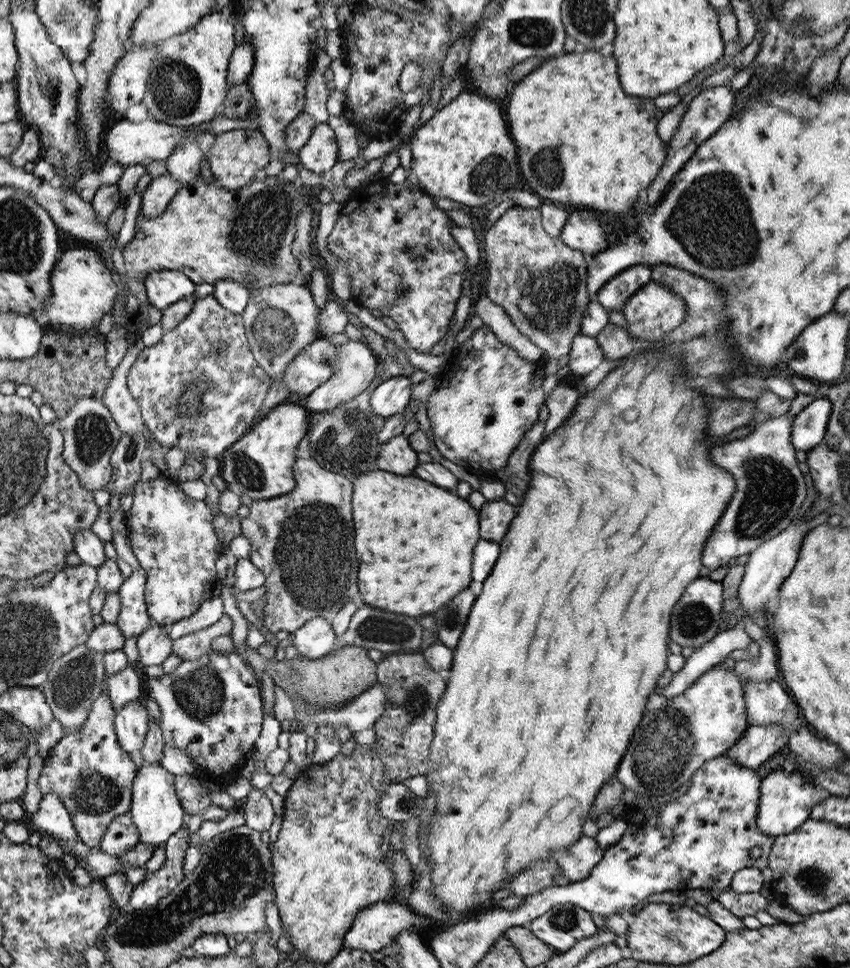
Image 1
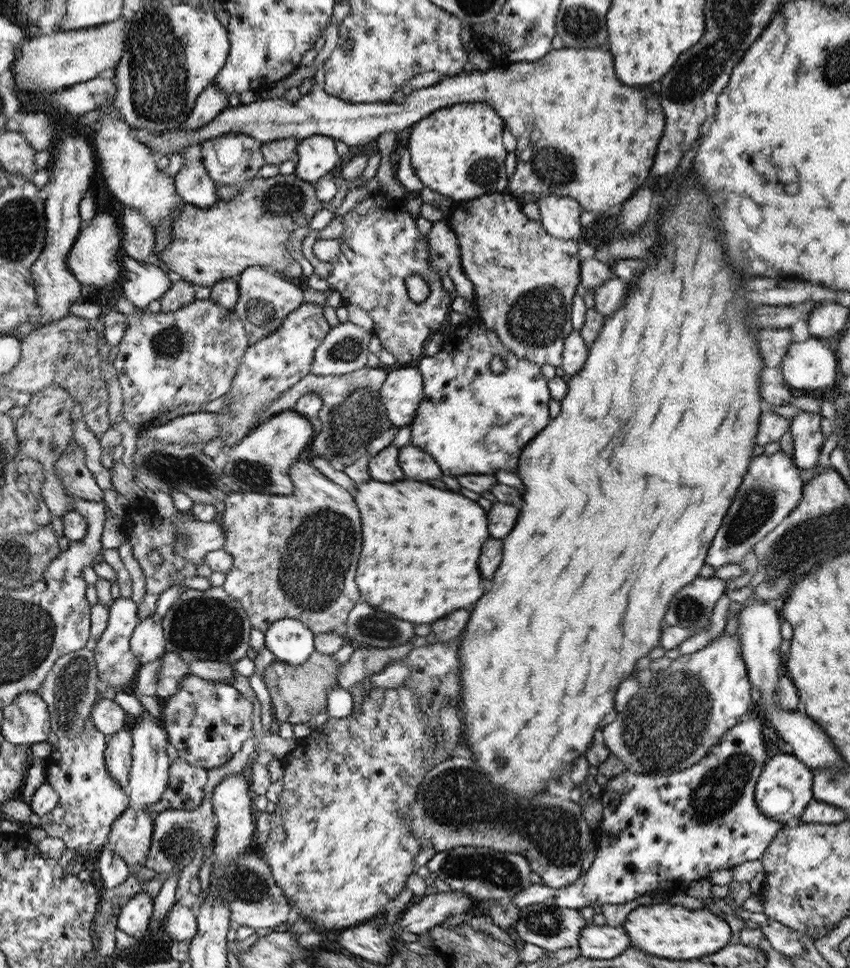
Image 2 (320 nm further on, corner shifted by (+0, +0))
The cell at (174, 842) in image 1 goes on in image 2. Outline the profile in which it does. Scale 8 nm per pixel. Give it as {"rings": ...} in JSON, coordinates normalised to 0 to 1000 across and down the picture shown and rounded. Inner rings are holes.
{"rings":[[[169,919],[154,927],[138,944],[138,959],[158,970],[167,970],[175,962],[180,929],[180,924]]]}

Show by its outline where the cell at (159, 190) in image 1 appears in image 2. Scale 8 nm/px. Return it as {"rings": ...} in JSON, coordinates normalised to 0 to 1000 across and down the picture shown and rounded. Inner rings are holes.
{"rings":[[[147,213],[144,233],[148,262],[166,271],[178,270],[184,248],[182,237],[172,228],[172,224],[165,222],[165,218]]]}

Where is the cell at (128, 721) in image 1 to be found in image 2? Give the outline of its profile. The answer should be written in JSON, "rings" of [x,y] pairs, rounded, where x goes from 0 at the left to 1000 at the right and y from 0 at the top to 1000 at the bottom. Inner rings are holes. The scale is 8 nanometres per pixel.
{"rings":[[[152,750],[133,759],[127,760],[126,772],[122,776],[124,790],[131,803],[147,815],[154,794],[155,761]]]}

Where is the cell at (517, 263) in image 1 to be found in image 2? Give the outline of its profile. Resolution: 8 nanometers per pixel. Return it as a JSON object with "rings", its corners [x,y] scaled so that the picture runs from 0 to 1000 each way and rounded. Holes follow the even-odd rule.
{"rings":[[[598,197],[538,209],[524,227],[539,245],[542,276],[558,294],[562,321],[559,331],[580,340],[594,358],[609,369],[633,377],[660,378],[665,349],[674,342],[675,302],[684,293],[679,250],[651,245],[635,227],[626,227],[618,221],[614,211]]]}

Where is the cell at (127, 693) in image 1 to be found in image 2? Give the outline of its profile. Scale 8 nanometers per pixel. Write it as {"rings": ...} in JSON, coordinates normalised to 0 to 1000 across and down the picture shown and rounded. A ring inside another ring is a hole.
{"rings":[[[119,721],[112,725],[106,742],[114,753],[126,760],[148,753],[154,745],[149,737],[134,723]]]}

